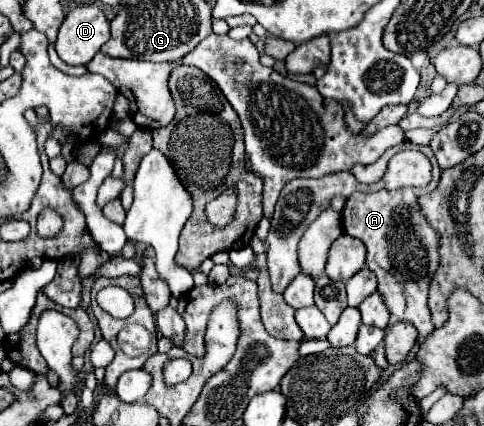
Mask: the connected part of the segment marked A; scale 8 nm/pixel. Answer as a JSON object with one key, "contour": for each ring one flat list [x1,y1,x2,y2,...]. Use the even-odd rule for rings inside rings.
{"contour":[[404,141,396,145,402,149,418,149,424,151,432,163,432,181,422,189,404,187,394,191,378,191,378,193,354,193,346,199,342,211,344,231,366,245,366,265,378,277,378,291,382,293,392,317,396,321,408,321,418,329,418,343,422,343,432,331,428,311,428,287,432,283,432,275,436,275,440,267,440,235,436,235,434,227,424,219,420,211,420,195,432,193,440,181,442,169,436,163,436,157,428,145,414,145]]}

